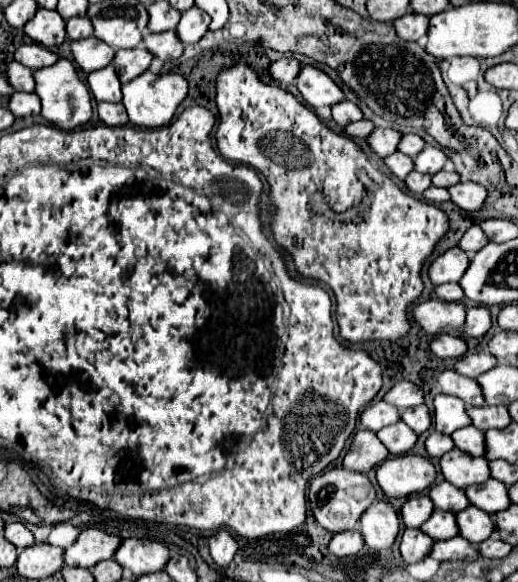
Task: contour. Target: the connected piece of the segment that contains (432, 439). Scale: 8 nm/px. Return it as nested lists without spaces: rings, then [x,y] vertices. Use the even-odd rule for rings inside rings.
[[[433,432],[433,434],[427,438],[425,446],[427,446],[429,456],[441,458],[445,452],[451,452],[451,450],[455,448],[455,442],[451,440],[451,436],[443,436],[443,434],[439,434],[439,432]]]

